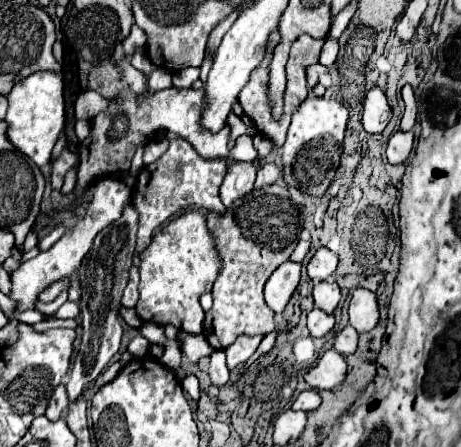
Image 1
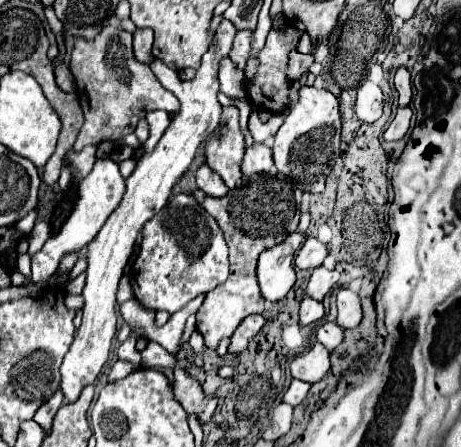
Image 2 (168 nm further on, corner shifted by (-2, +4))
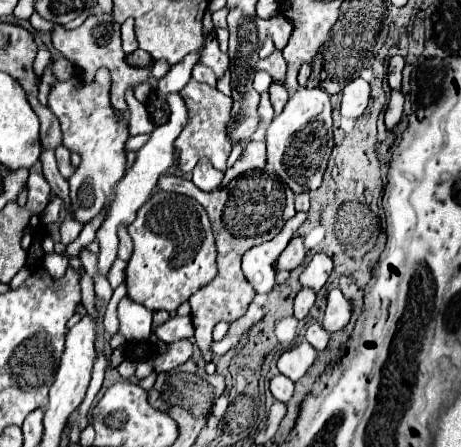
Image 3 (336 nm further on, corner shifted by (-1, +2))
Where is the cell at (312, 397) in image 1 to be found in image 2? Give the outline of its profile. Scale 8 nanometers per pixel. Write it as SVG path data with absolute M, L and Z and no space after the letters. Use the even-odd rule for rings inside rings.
M292 380L290 382L290 388L286 390L286 394L284 394L284 402L288 402L290 406L298 406L304 398L306 398L306 394L308 394L308 390L310 390L310 384L308 382L302 382L302 380Z

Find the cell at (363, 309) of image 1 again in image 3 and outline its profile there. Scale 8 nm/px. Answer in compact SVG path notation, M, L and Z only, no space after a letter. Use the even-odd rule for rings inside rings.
M339 288L331 290L327 296L327 308L323 314L323 328L327 332L337 332L343 330L351 320L351 304L349 300L343 296L343 292Z

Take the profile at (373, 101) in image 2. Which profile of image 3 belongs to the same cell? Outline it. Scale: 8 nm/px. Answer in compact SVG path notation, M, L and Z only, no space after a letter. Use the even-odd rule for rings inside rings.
M363 78L351 80L343 88L343 104L341 104L341 116L345 118L359 118L367 110L367 102L371 98L371 86Z

